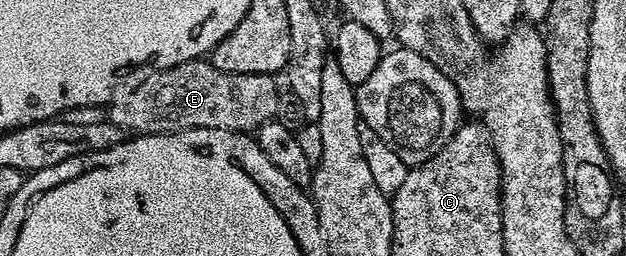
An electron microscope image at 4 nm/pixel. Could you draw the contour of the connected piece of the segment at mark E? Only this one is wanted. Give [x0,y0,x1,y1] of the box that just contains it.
[111,59,283,135]

